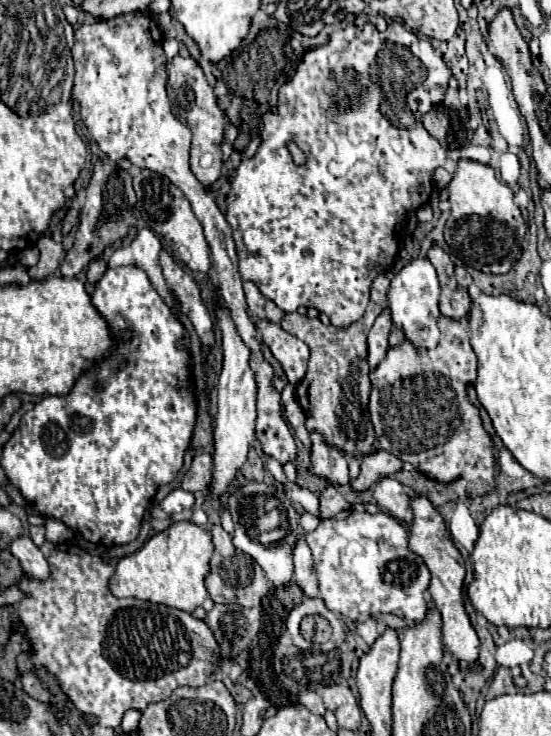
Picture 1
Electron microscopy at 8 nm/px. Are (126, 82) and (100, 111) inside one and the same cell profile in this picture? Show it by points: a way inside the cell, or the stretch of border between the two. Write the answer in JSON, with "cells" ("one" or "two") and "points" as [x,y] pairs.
{"cells":"one","points":[[118,88]]}

